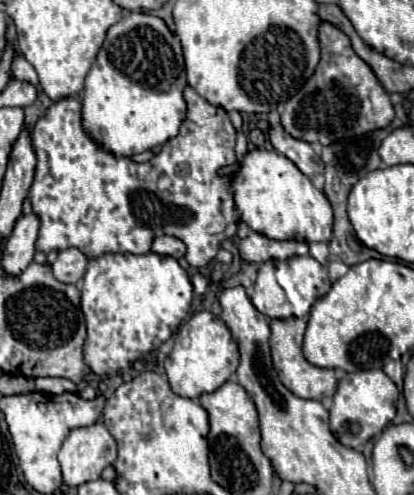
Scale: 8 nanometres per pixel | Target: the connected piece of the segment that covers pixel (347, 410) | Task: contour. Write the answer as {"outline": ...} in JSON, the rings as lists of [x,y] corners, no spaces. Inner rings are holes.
{"outline":[[[382,369],[346,373],[338,381],[334,403],[330,409],[330,429],[334,437],[342,445],[354,447],[354,449],[360,443],[366,443],[396,417],[396,399],[398,399],[398,389]]]}

